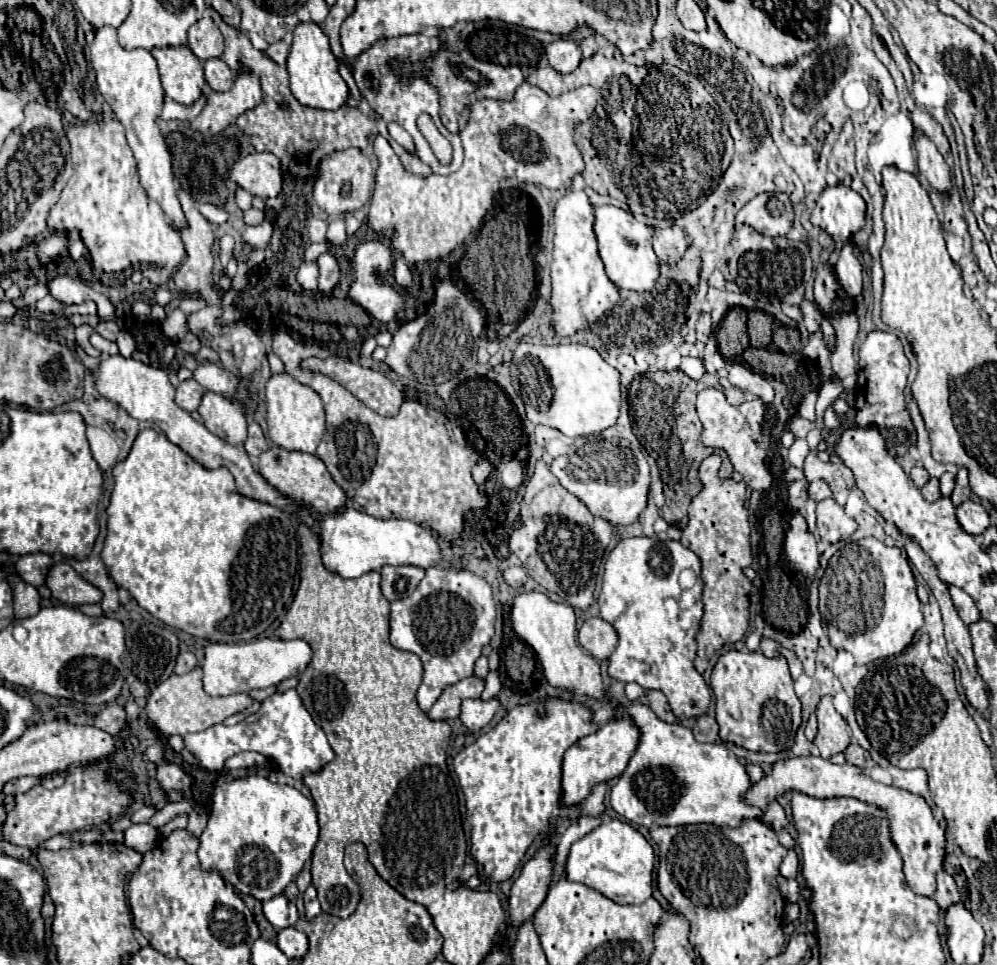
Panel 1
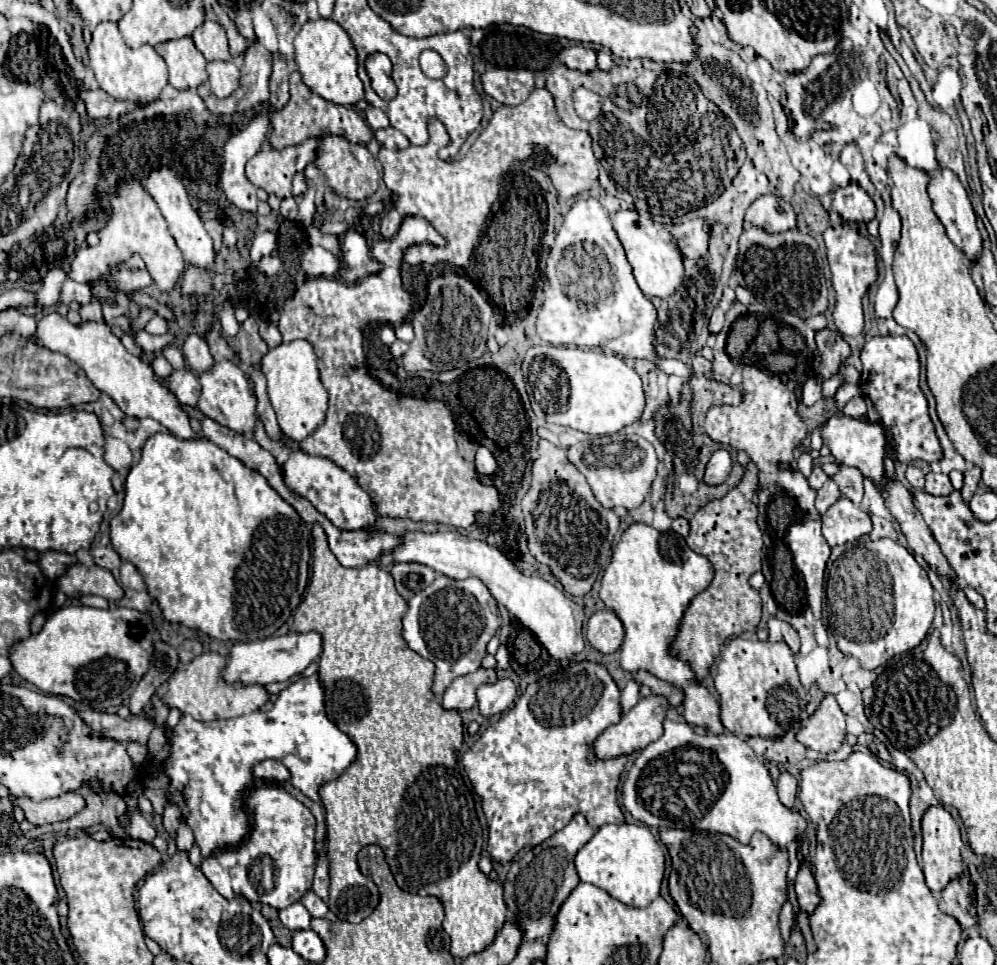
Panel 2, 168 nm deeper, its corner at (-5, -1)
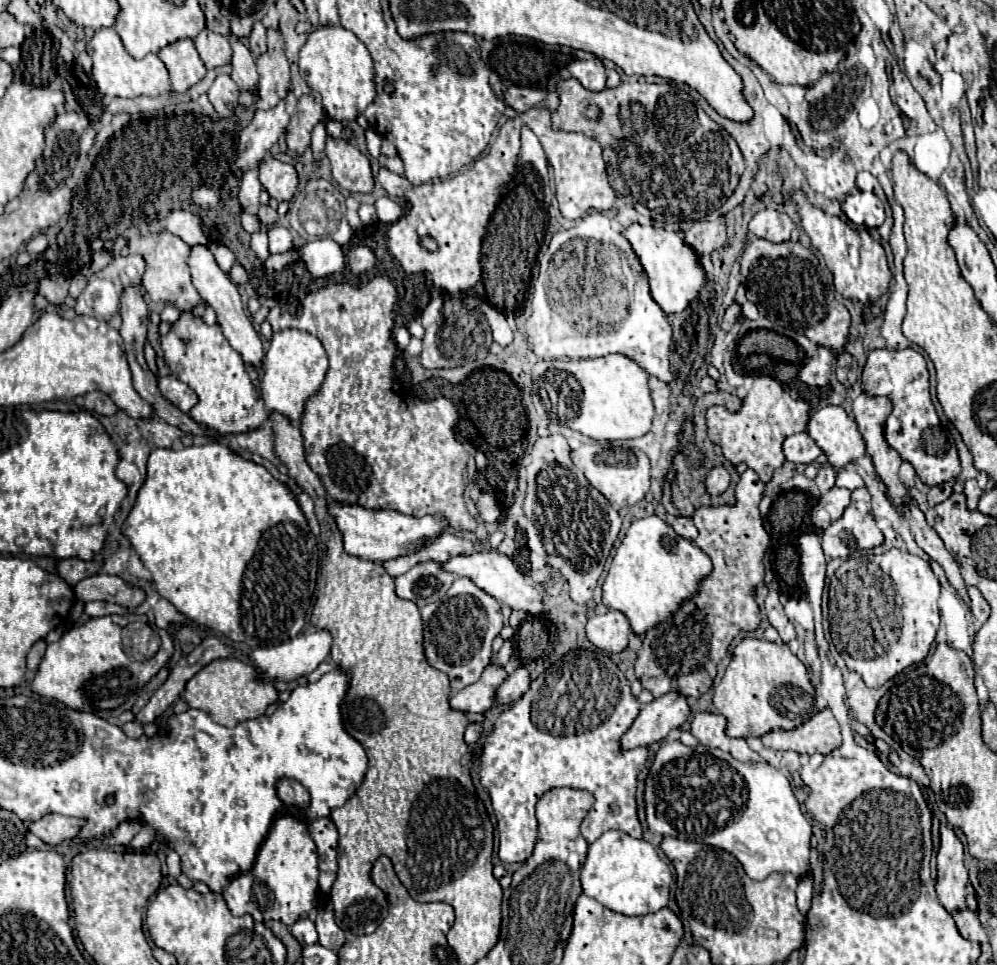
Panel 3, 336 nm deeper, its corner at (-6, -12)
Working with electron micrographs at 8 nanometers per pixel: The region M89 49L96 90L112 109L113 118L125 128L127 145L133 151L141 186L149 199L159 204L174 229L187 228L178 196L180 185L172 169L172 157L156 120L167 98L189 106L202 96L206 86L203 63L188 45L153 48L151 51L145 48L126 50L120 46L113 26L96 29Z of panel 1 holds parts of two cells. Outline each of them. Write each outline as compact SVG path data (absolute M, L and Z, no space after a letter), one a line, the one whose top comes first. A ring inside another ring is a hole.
M113 26L96 29L95 39L89 49L89 61L96 78L96 90L112 109L113 118L119 120L125 128L127 145L133 151L141 186L149 199L159 204L174 229L187 228L188 223L178 196L180 185L172 169L172 157L156 121L167 99L162 88L157 61L145 48L126 50L121 47Z
M188 45L153 48L150 52L157 61L162 88L168 99L189 106L202 96L206 86L203 63L193 54Z

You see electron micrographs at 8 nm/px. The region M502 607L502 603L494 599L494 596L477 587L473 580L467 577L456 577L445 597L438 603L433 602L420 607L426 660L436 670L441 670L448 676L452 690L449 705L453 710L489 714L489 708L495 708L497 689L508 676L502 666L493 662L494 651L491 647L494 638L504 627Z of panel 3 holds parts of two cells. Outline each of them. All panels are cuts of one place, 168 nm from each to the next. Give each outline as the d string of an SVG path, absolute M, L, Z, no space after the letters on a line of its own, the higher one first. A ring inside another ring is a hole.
M456 577L451 588L449 588L445 597L438 601L420 607L421 617L423 619L423 634L424 634L424 650L426 660L436 670L445 672L450 681L452 694L473 684L481 677L494 659L494 651L492 650L492 642L498 636L504 627L504 617L502 612L502 603L494 599L494 596L487 594L485 590L477 587L473 580L467 577Z
M490 663L488 667L485 667L485 671L481 674L478 680L469 684L469 686L457 691L450 695L449 705L450 708L456 711L461 711L465 713L485 713L489 714L489 708L491 706L495 708L496 694L499 685L503 683L507 678L507 672L497 663Z

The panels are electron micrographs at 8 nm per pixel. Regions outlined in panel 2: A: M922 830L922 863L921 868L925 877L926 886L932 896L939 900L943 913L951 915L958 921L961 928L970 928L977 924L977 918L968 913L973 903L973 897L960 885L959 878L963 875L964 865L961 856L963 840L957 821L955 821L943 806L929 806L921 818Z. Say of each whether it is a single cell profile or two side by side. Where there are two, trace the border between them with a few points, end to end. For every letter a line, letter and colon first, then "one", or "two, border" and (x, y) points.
A: two, border (958, 878), (952, 878), (945, 885), (938, 899)

